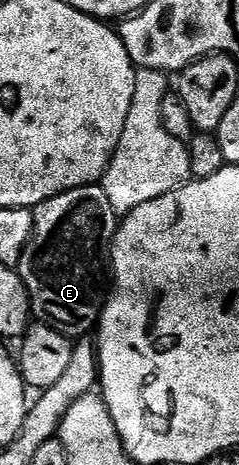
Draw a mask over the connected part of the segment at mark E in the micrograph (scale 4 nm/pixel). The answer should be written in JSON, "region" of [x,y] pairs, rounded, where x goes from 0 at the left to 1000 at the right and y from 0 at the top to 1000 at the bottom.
{"region":[[[427,394],[272,409],[272,417],[205,426],[138,454],[138,503],[105,529],[105,546],[88,551],[71,578],[130,643],[130,677],[159,695],[205,699],[259,723],[360,725],[402,712],[410,692],[431,682],[431,660],[448,656],[473,626],[464,527],[481,520],[481,497],[506,480],[502,467],[481,462],[473,441],[456,437],[456,417],[439,417]]]}

